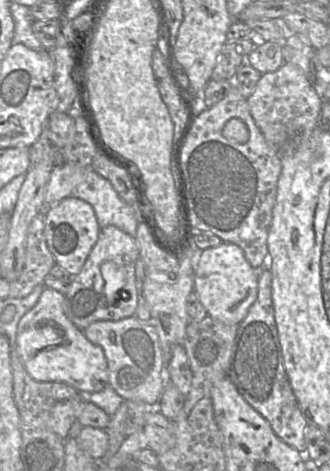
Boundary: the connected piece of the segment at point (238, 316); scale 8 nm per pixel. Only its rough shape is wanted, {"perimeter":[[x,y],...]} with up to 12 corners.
{"perimeter":[[243,250],[200,252],[193,292],[208,316],[239,325],[257,297]]}

